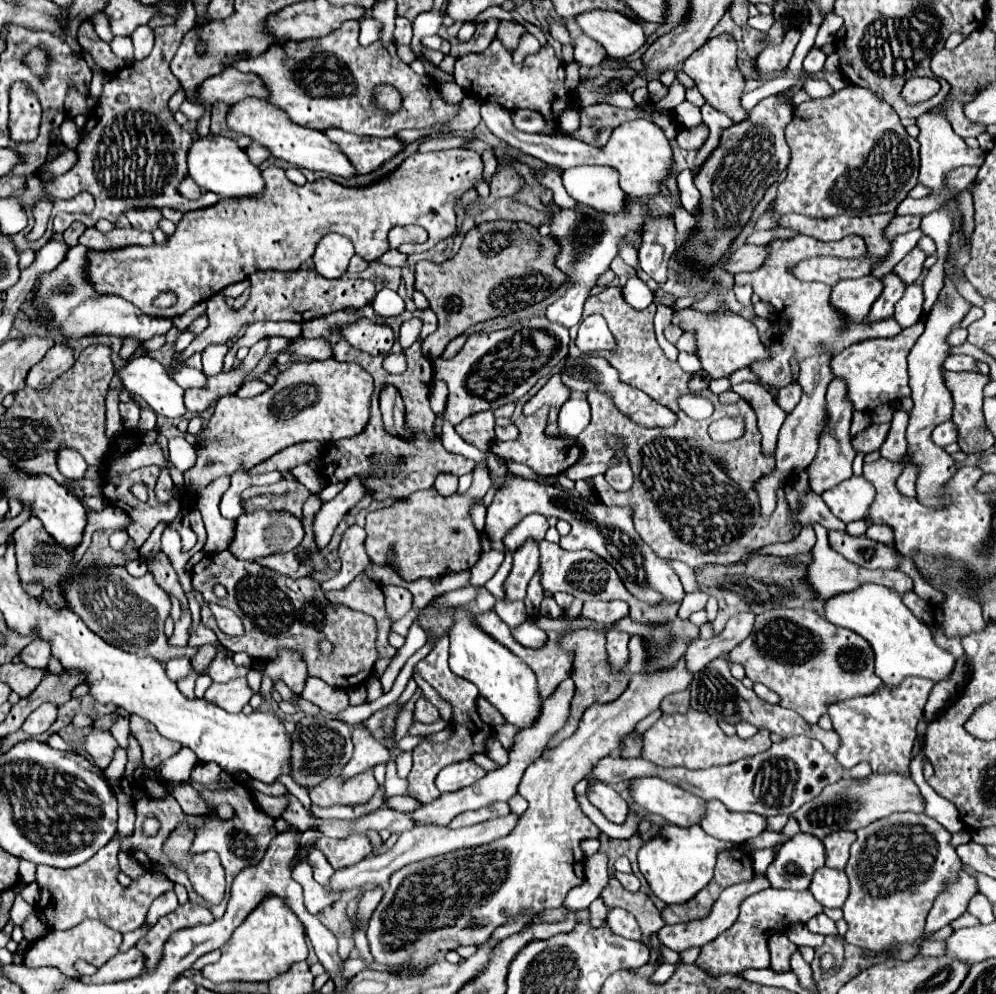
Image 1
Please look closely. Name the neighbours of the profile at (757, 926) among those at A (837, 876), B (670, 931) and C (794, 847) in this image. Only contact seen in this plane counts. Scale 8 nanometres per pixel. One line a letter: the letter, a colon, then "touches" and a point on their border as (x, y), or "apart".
A: touches (815, 898)
B: touches (737, 917)
C: touches (789, 889)

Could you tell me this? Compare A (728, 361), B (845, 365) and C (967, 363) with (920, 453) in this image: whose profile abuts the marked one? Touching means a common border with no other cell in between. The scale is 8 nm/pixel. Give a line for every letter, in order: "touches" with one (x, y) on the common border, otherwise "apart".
A: apart
B: touches (909, 353)
C: touches (945, 361)

